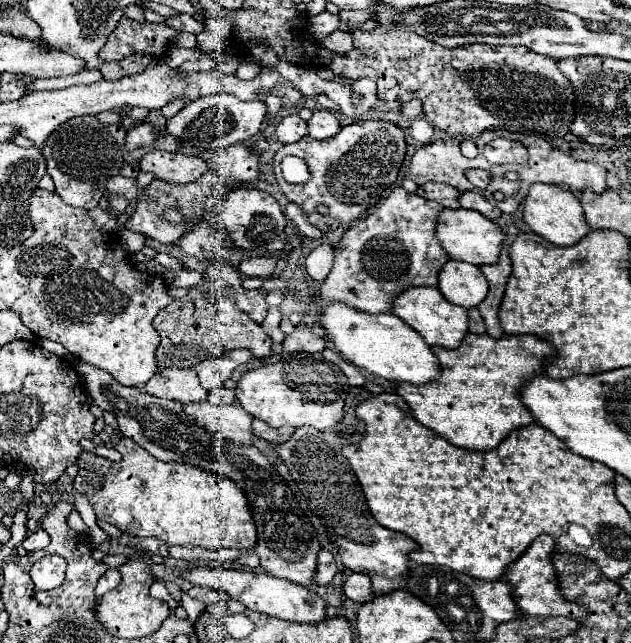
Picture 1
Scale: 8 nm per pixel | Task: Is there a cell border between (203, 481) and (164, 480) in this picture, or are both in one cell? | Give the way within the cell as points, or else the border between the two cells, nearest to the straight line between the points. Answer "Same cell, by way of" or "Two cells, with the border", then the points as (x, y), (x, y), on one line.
Same cell, by way of (203, 480)

